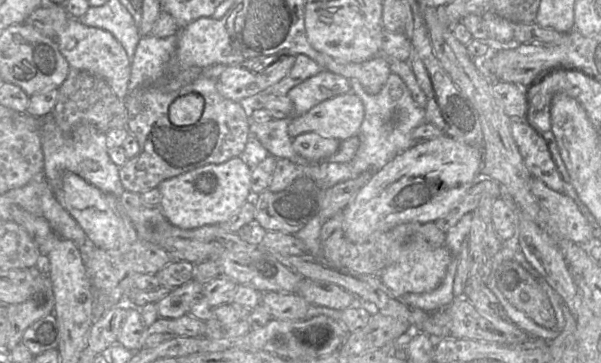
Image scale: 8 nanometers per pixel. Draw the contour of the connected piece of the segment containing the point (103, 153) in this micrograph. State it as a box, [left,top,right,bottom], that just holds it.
[37,114,125,196]

